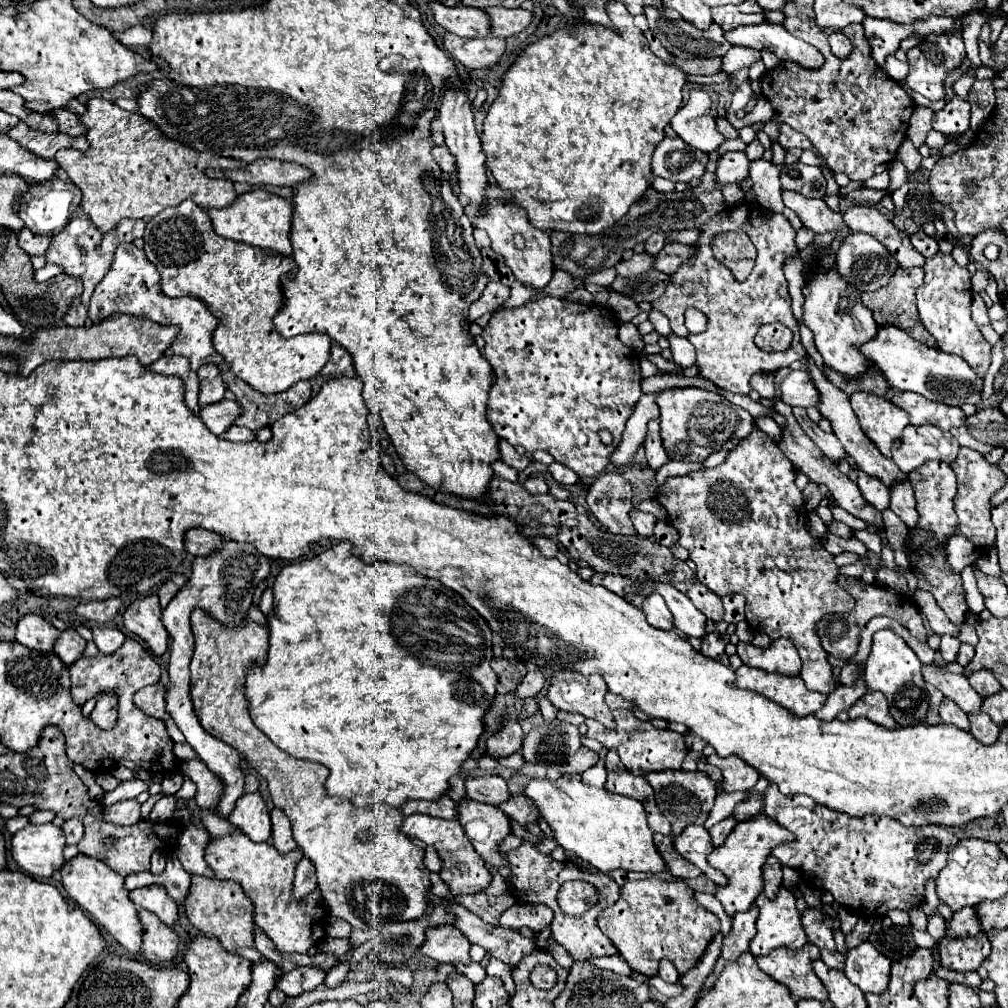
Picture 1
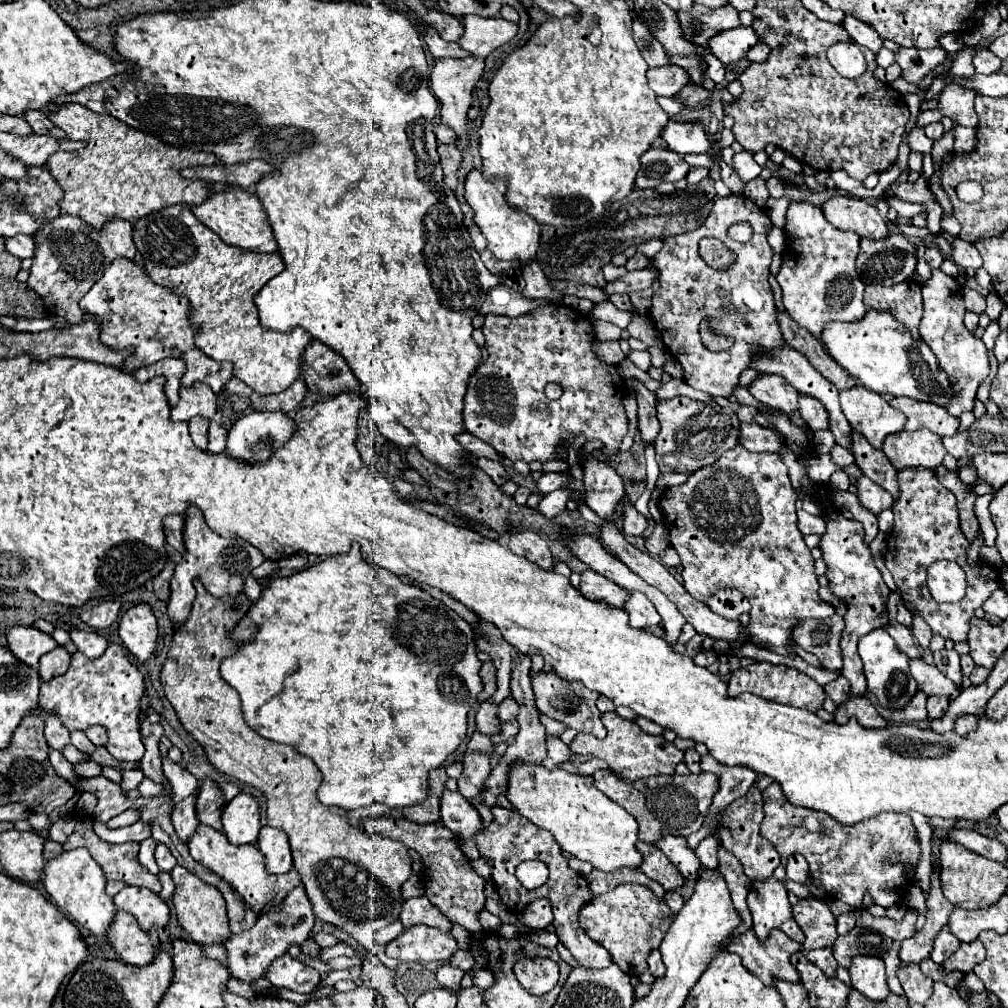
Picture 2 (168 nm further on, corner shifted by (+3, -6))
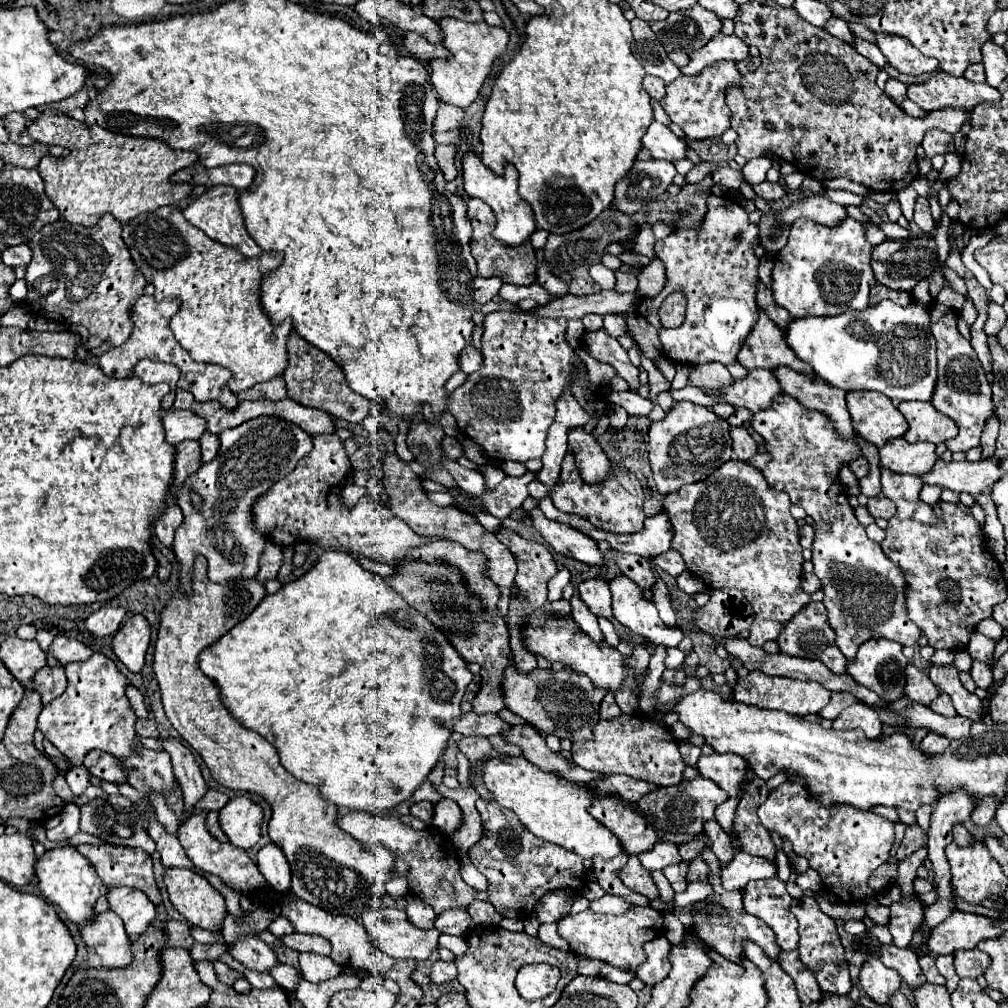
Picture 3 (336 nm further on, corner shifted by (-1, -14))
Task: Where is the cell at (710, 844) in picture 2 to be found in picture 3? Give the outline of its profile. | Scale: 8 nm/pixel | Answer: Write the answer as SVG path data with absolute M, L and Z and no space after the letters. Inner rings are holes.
M697 857L697 859L693 859L691 865L689 865L687 881L705 881L709 873L711 873L711 869L707 867L707 861L703 861L703 857Z

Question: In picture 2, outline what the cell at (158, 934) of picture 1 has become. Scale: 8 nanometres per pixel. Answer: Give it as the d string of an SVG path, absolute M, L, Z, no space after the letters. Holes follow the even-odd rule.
M117 911L109 929L107 941L117 951L119 959L127 965L147 965L155 955L155 947L149 941L147 933L127 915L125 911Z

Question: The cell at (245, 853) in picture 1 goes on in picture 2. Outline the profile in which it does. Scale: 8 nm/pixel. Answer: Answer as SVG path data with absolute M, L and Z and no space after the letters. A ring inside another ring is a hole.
M199 823L195 833L189 837L187 847L197 863L209 867L213 873L225 879L243 897L243 901L247 901L253 907L253 911L257 911L257 915L271 911L271 907L279 905L287 897L287 893L299 885L299 875L295 875L293 869L285 875L271 875L265 869L263 855L257 851L255 845L233 845L221 831L209 825Z

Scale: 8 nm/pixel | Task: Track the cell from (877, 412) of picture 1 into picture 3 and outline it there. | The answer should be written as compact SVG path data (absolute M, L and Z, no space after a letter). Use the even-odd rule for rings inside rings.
M849 391L845 399L855 431L859 431L859 435L875 447L881 449L889 439L905 435L907 421L885 395Z

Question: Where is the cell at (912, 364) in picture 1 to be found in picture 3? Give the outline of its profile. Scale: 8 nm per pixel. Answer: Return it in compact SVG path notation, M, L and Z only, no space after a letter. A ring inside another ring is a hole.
M881 301L865 311L845 311L835 317L805 317L795 319L785 335L787 345L797 353L797 357L813 367L813 371L833 387L845 391L877 391L887 395L891 401L929 401L937 383L937 363L935 363L935 339L929 331L929 311L919 303L901 307L893 301Z

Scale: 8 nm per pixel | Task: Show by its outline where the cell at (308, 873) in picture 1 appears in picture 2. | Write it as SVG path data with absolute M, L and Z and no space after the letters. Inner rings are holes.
M299 885L283 899L283 903L273 907L269 913L261 915L259 921L255 923L255 927L251 927L245 933L239 933L239 935L229 935L229 939L221 941L221 945L227 949L229 973L245 983L251 983L251 981L263 977L263 969L267 969L273 959L287 953L289 945L299 945L301 941L309 939L313 921L315 921L315 917L313 917L311 903L303 891L303 885Z

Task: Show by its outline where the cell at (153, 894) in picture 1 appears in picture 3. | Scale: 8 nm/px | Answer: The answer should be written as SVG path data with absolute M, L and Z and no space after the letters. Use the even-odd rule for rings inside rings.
M115 887L107 893L107 899L111 911L115 911L123 919L131 941L135 941L157 917L155 905L139 889Z

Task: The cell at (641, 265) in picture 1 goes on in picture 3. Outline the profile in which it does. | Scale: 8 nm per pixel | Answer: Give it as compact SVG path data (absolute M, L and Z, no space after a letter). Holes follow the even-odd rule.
M597 263L589 269L589 275L601 285L601 289L615 289L615 273L611 269L607 269L605 265Z

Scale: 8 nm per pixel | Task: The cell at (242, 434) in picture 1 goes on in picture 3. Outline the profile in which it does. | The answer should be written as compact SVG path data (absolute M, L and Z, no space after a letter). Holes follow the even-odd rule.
M209 431L199 439L199 443L201 443L201 451L203 451L203 461L207 463L207 461L211 461L215 455L217 455L217 451L219 451L219 437L217 435L211 435Z

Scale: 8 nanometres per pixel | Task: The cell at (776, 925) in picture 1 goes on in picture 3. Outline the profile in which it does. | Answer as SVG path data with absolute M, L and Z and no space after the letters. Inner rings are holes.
M777 877L749 881L743 889L743 903L749 915L763 919L773 927L777 943L783 951L795 951L799 947L799 933L795 917L791 915L791 895L785 883Z

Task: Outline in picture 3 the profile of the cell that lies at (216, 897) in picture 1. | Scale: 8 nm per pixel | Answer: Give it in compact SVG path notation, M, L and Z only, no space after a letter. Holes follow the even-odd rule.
M167 869L165 885L173 907L191 927L219 931L227 915L223 895L199 873L189 869Z

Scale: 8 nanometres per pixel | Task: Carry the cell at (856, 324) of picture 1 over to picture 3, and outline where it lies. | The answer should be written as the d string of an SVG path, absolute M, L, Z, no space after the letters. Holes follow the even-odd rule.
M797 219L789 229L787 245L775 255L773 297L793 319L809 315L841 315L843 311L863 311L869 307L869 289L875 285L869 257L871 243L865 239L863 225L845 219L839 227L825 227L809 219Z

